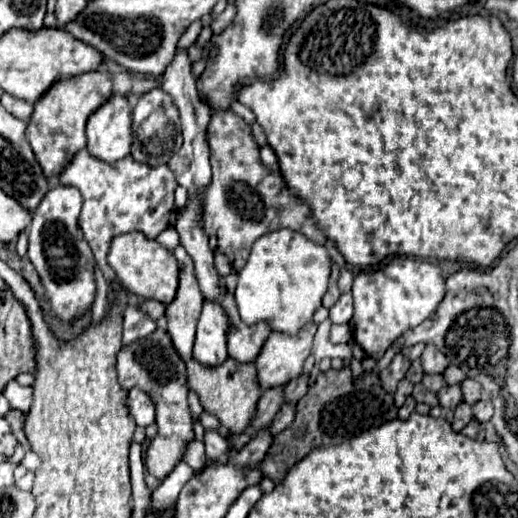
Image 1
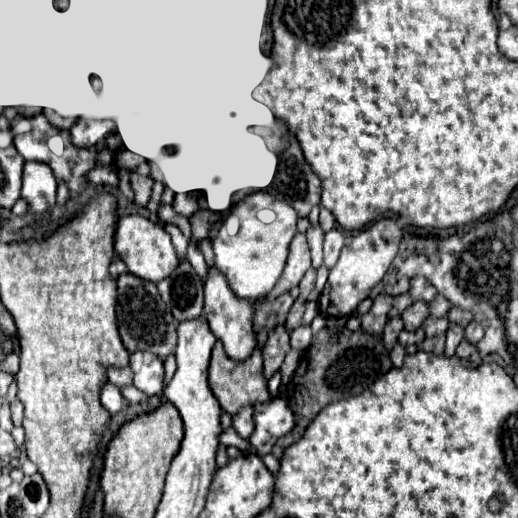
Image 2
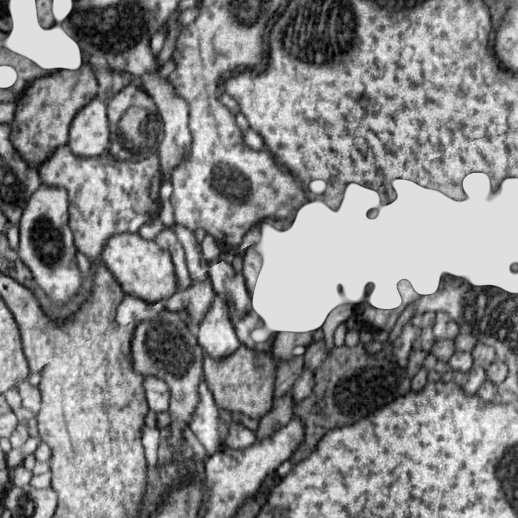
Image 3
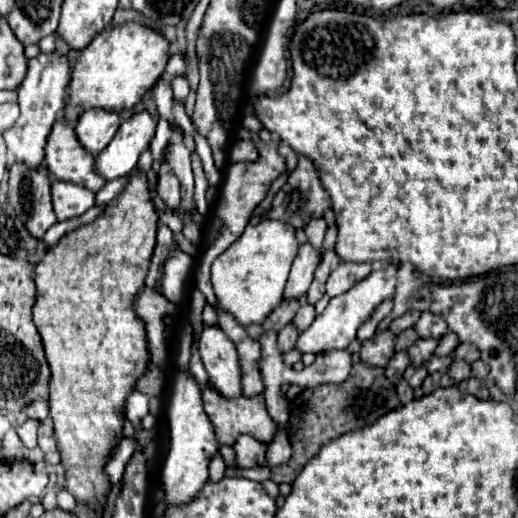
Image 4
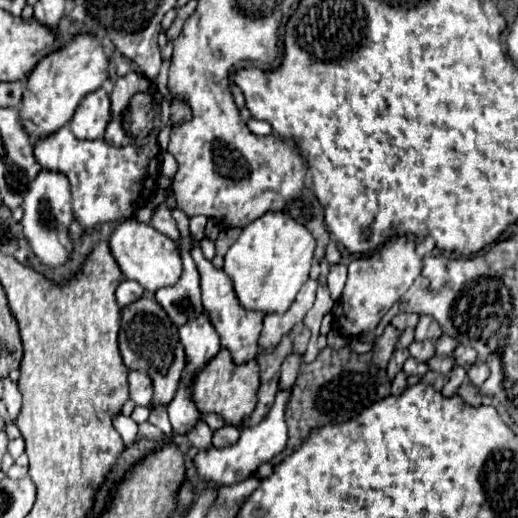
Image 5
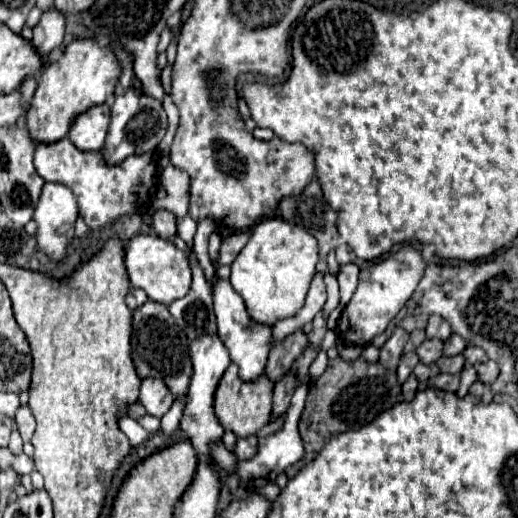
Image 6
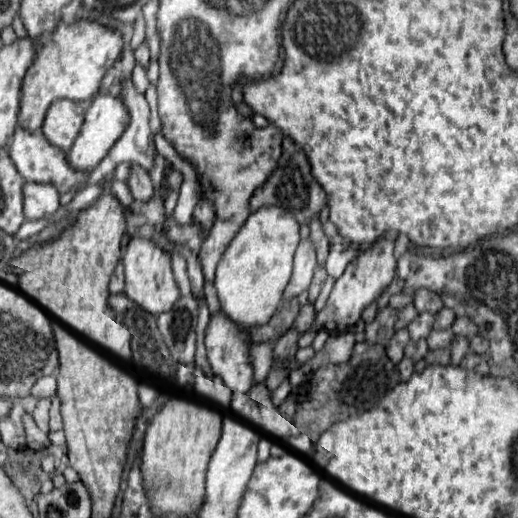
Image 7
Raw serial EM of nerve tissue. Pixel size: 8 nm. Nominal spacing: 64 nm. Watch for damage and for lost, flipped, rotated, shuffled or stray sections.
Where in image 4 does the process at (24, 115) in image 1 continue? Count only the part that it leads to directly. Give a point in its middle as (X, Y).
(2, 117)

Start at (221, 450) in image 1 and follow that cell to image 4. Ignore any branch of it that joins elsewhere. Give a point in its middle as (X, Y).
(250, 453)

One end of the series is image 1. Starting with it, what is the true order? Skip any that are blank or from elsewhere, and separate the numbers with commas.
1, 3, 5, 6, 2, 7, 4

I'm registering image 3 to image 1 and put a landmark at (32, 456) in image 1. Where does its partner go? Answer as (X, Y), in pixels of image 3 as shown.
(50, 450)

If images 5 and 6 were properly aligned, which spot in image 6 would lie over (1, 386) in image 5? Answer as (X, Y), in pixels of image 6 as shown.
(13, 400)

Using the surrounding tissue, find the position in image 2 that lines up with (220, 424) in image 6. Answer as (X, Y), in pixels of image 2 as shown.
(209, 397)

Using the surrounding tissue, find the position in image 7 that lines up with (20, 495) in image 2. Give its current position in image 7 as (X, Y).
(58, 498)

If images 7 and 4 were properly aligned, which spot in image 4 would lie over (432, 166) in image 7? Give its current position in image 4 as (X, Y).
(441, 188)

